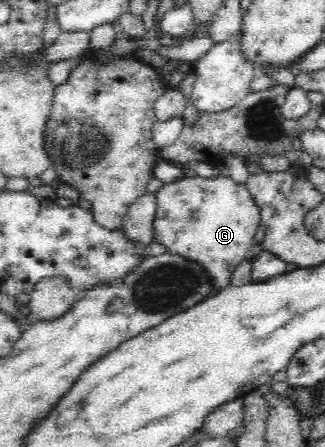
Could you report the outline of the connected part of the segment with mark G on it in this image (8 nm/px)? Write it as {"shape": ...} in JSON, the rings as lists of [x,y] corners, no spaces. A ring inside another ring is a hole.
{"shape":[[[229,176],[184,177],[182,180],[164,184],[155,192],[156,212],[153,220],[154,238],[165,246],[167,252],[187,258],[199,265],[209,277],[209,282],[215,290],[231,285],[232,272],[240,265],[248,250],[252,248],[254,234],[261,224],[260,209],[258,209],[245,184],[234,182]]]}

